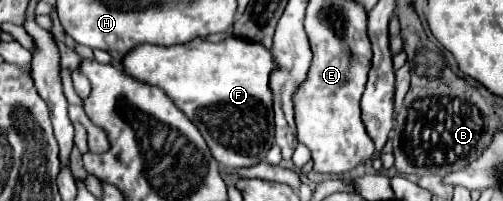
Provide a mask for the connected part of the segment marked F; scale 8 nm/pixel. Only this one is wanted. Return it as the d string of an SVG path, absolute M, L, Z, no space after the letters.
M229 32L169 48L145 44L123 60L123 68L133 78L165 90L175 106L199 128L223 168L255 166L265 160L275 134L269 78L277 64L263 44L241 40Z

